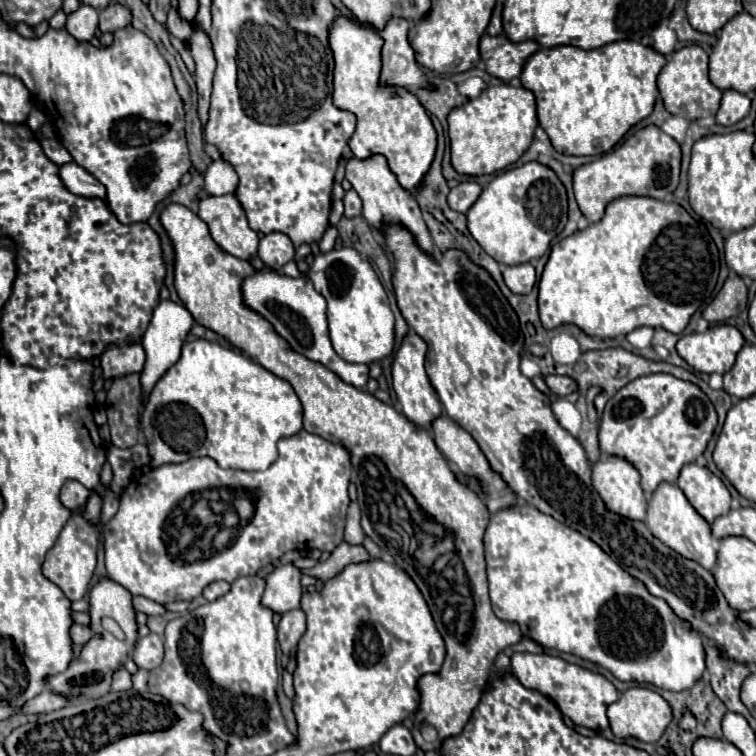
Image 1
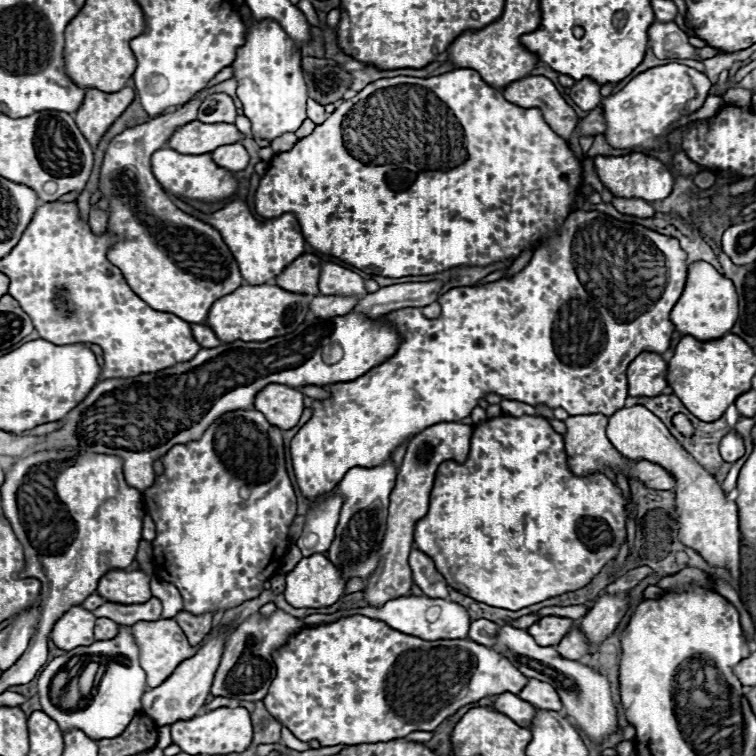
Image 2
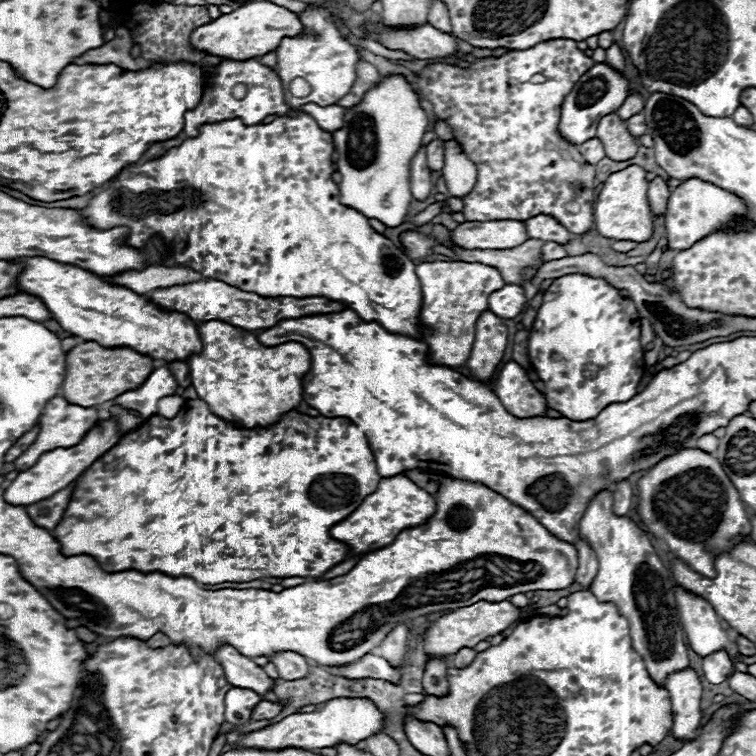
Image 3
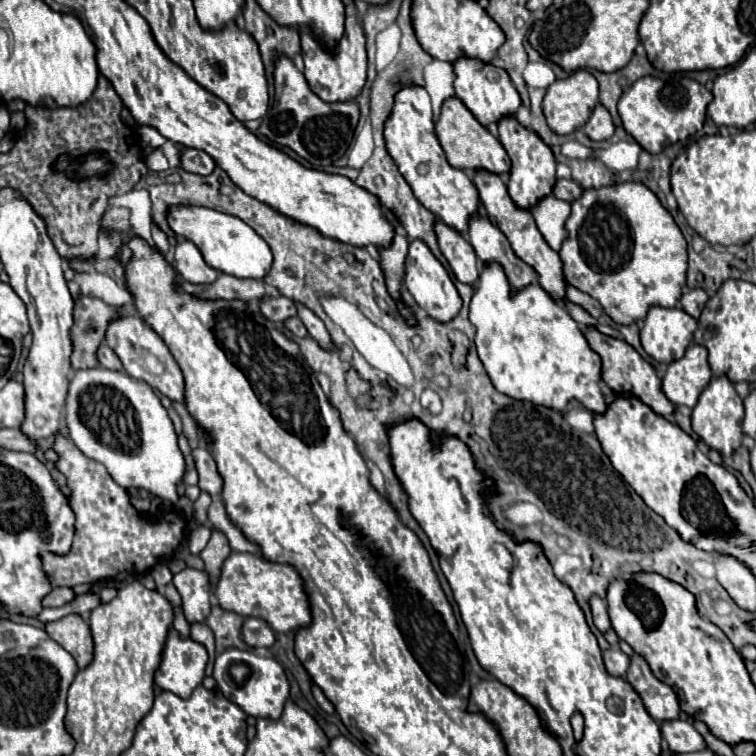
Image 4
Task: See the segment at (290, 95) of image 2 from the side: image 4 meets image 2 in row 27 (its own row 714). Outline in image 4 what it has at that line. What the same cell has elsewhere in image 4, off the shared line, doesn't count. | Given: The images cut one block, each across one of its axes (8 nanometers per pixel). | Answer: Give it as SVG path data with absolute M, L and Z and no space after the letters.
M226 648L222 654L216 656L212 676L214 676L220 692L228 700L232 700L236 706L240 706L242 712L256 716L256 718L278 720L282 714L282 708L284 708L284 702L290 696L290 684L286 680L282 666L274 658L264 658L250 650Z

